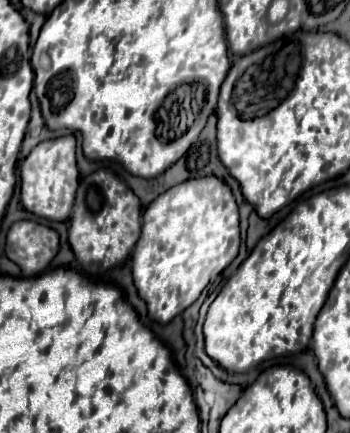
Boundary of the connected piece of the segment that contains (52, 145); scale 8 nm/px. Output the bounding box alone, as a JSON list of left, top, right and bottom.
[20,135,80,221]

